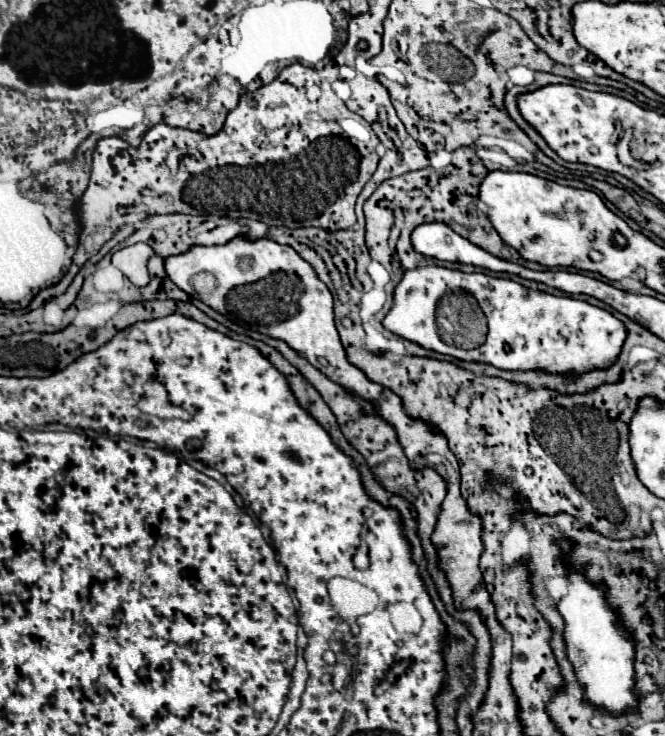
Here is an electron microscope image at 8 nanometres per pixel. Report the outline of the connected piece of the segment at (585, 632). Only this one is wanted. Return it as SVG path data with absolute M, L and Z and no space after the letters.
M570 568L568 576L568 594L560 600L558 610L566 626L566 644L568 658L576 668L578 680L584 684L584 698L596 706L602 706L608 712L620 714L630 706L636 706L634 694L634 642L628 634L618 628L616 614L606 604L604 586L592 586Z

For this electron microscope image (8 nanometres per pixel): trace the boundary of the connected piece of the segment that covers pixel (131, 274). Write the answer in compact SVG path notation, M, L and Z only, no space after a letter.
M134 244L122 248L112 254L112 264L128 276L134 286L146 286L150 282L148 276L148 260L154 256L154 250L148 244Z

